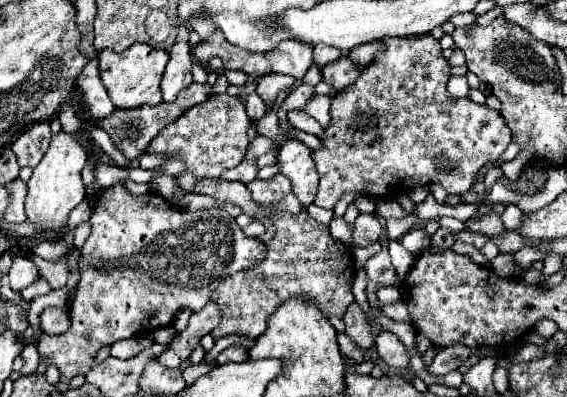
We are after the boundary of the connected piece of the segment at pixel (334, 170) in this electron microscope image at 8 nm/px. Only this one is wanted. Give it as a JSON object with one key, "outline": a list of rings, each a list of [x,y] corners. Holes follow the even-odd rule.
{"outline":[[[418,34],[418,36],[406,36],[406,38],[392,38],[392,36],[386,36],[380,40],[386,50],[380,50],[376,52],[374,60],[360,72],[358,80],[354,84],[350,84],[346,90],[342,92],[336,92],[332,96],[332,104],[330,104],[330,124],[328,128],[324,130],[324,136],[320,138],[322,140],[322,146],[318,150],[312,150],[312,160],[316,164],[316,172],[318,172],[318,178],[320,178],[320,186],[318,186],[318,194],[316,194],[316,200],[314,204],[320,206],[320,208],[326,208],[326,210],[332,210],[336,206],[336,202],[340,200],[342,194],[346,192],[356,192],[356,194],[364,194],[364,196],[370,196],[370,198],[382,198],[382,196],[390,196],[394,192],[394,196],[404,194],[416,186],[430,186],[430,184],[442,184],[444,190],[448,194],[464,194],[472,188],[472,178],[476,176],[476,172],[480,170],[482,164],[486,162],[494,162],[502,156],[502,152],[506,150],[506,146],[510,144],[510,128],[506,126],[504,118],[500,116],[500,112],[488,108],[488,106],[480,106],[480,104],[474,104],[470,98],[454,98],[448,94],[446,90],[446,82],[450,78],[450,66],[448,62],[444,60],[442,56],[442,48],[440,48],[440,42],[432,36],[432,34]],[[442,160],[450,160],[454,162],[454,168],[452,170],[442,170],[438,168],[438,164]]]}

